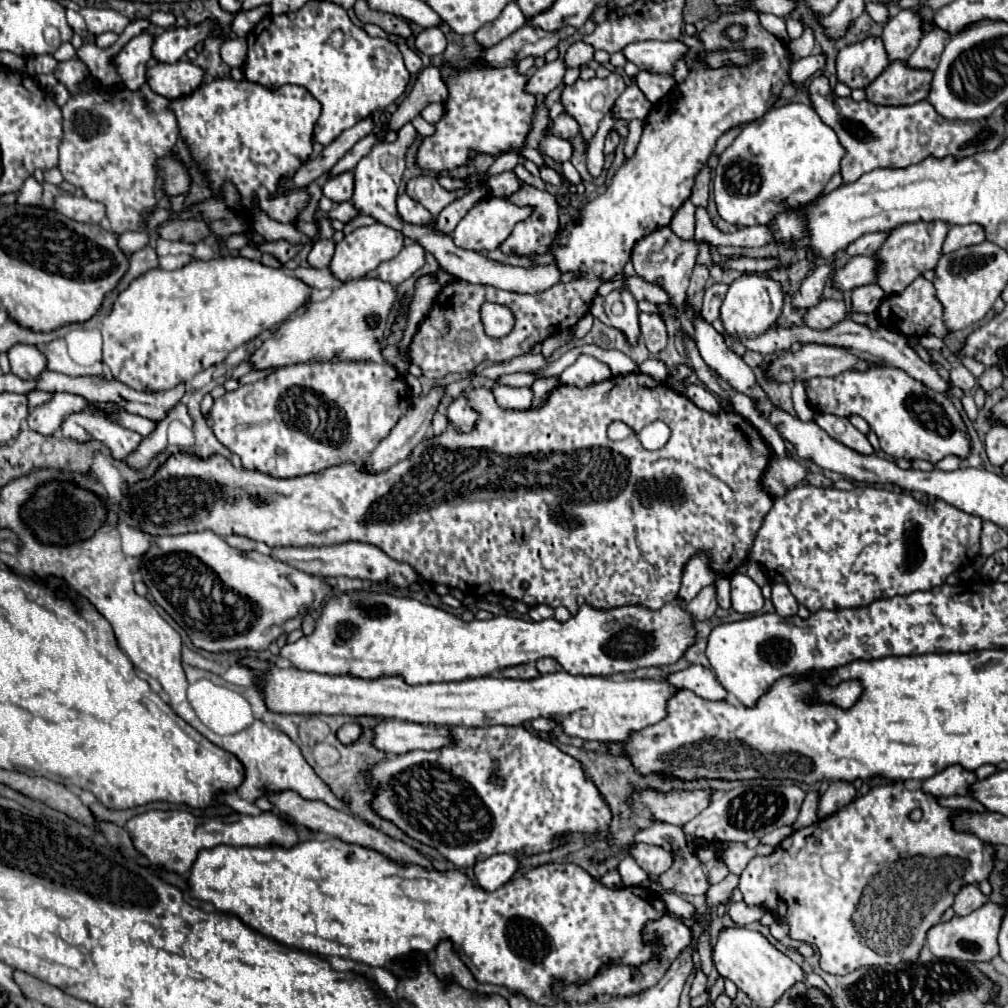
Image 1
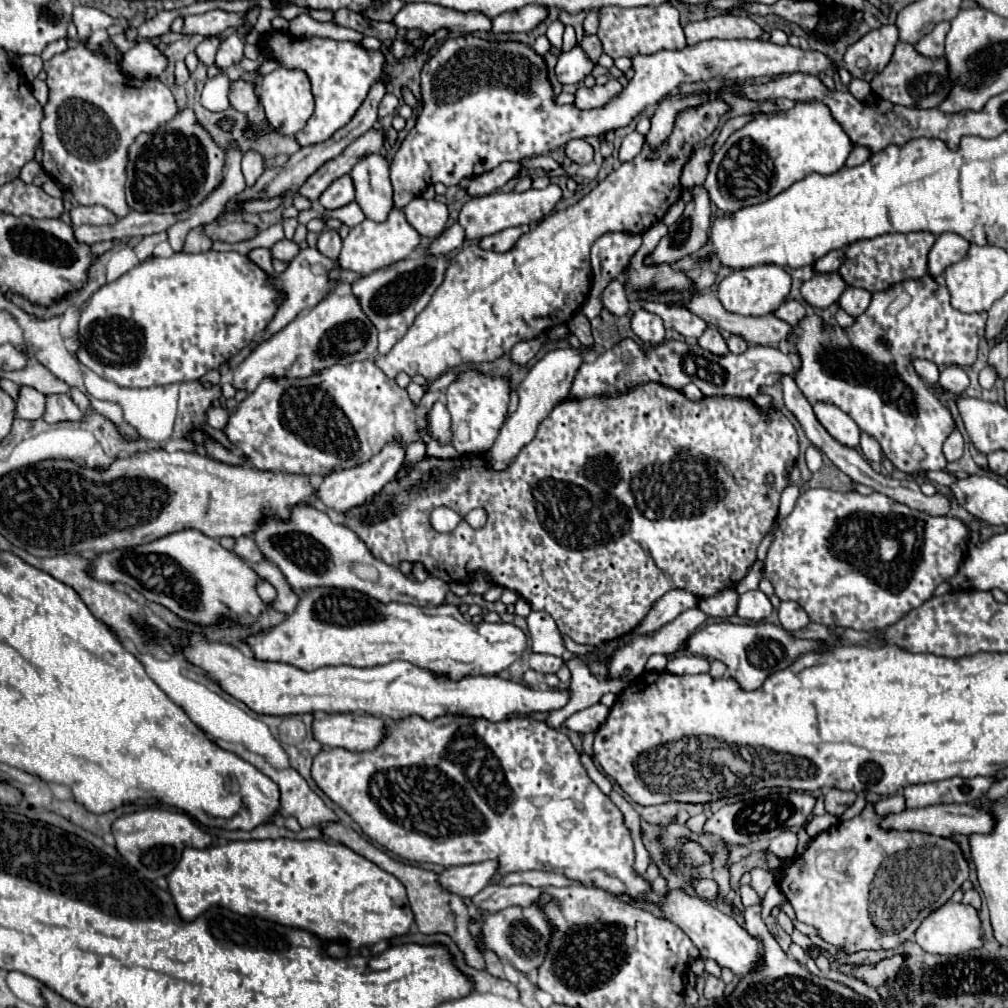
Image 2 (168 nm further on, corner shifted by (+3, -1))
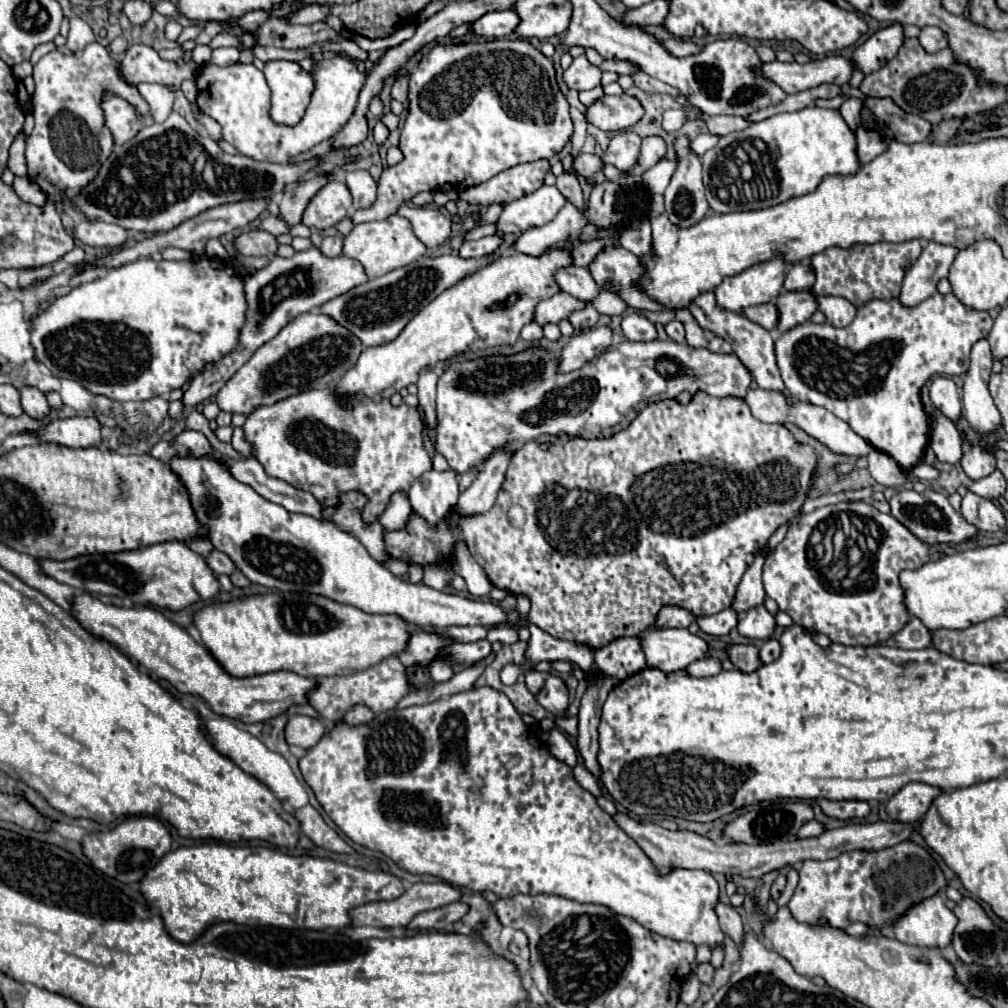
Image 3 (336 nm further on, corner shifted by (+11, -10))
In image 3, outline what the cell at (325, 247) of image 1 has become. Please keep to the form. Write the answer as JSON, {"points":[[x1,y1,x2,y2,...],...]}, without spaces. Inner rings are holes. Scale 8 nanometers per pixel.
{"points":[[331,234,331,236,325,236,319,250,325,254,325,256,339,256,343,252,343,236,341,234]]}

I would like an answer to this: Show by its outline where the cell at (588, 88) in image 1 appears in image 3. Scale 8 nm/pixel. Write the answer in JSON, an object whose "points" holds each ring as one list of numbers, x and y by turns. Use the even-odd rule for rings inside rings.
{"points":[[603,96,599,102,587,108,587,122,599,126,605,132,621,132,635,126,643,118,645,110,635,96]]}

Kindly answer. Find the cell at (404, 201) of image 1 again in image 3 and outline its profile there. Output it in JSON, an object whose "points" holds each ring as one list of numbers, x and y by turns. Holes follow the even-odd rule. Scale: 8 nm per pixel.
{"points":[[399,206,399,216,405,216,413,224,415,236,427,246,437,248,451,236,451,218,431,206]]}

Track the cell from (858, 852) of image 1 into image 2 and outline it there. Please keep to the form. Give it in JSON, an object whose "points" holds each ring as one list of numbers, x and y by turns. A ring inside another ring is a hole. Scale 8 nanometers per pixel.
{"points":[[867,803,865,809,853,819,839,821,813,837,801,855,785,861,777,877,777,885,793,905,797,919,815,927,823,941,847,955,859,951,895,949,913,939,915,929,919,929,919,925,935,909,943,907,969,879,967,859,953,839,929,833,883,829,879,821,883,821,883,815,875,811,875,803]]}

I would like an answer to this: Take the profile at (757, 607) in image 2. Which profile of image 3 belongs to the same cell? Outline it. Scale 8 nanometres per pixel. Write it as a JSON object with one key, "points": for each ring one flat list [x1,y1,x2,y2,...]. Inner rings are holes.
{"points":[[765,606,751,608,741,620,739,620,739,634,751,640,767,640,775,632,775,616,765,610]]}

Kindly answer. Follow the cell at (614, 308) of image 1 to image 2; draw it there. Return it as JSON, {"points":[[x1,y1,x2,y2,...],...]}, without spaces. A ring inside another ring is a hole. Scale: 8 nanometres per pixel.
{"points":[[619,279,611,281,609,287,603,291,603,307,611,315,617,315,617,317,627,315,629,301,627,301,627,295,625,295,625,285]]}

